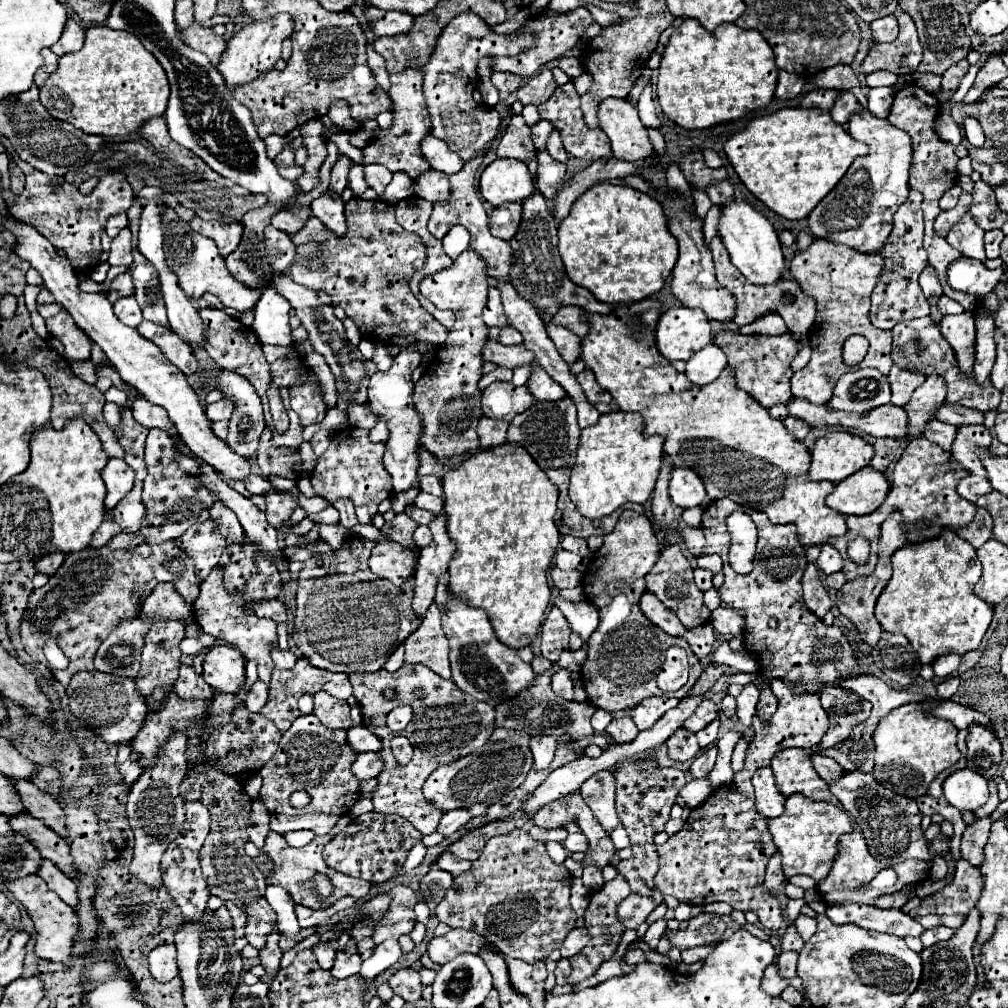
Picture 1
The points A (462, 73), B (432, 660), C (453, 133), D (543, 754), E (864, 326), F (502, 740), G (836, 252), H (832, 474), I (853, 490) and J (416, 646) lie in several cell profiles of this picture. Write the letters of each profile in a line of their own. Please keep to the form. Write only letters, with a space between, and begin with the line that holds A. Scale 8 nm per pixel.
A C
B J
D
E G
F
H
I

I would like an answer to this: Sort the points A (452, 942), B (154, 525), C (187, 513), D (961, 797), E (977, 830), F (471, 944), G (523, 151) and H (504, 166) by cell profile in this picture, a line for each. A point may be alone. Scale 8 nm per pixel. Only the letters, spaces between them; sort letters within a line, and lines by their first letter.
A F
B C
D
E
G
H

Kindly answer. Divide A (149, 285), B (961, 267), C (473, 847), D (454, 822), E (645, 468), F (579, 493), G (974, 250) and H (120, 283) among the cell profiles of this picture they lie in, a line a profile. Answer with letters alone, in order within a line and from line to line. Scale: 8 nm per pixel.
A
B
C
D
E F
G
H

